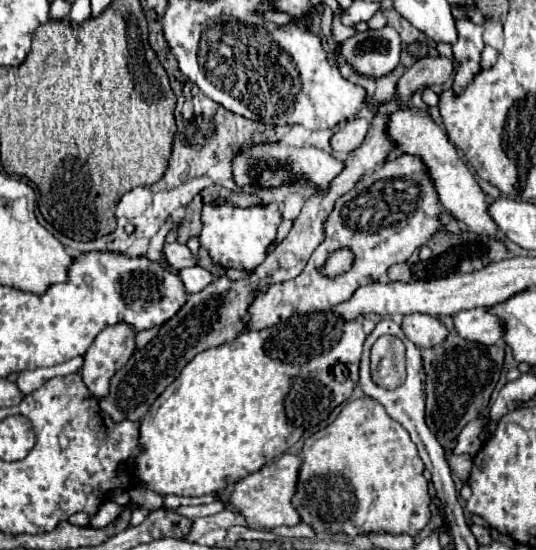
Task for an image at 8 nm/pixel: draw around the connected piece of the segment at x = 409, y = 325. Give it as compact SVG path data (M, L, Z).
M424 313L406 315L402 321L402 331L420 349L440 345L450 335L446 325L438 317L424 315Z

